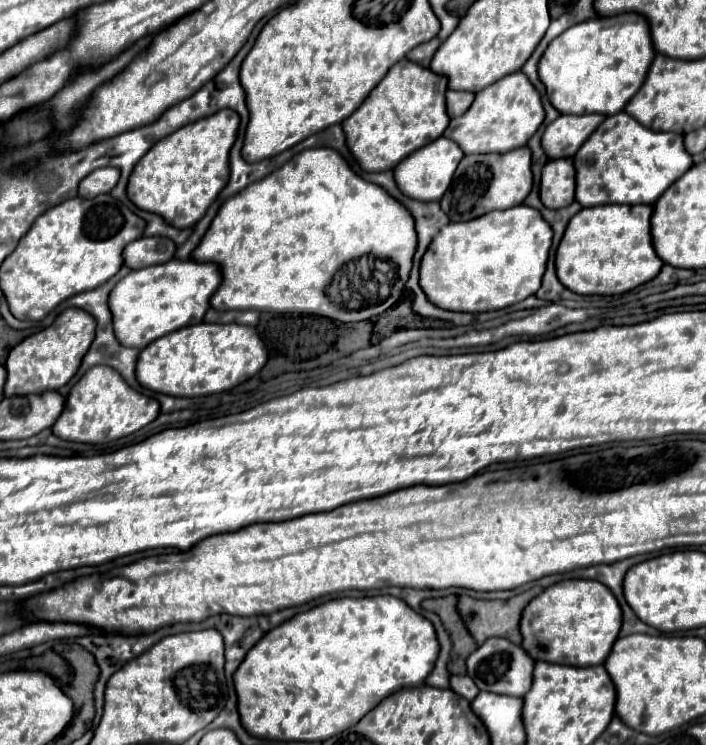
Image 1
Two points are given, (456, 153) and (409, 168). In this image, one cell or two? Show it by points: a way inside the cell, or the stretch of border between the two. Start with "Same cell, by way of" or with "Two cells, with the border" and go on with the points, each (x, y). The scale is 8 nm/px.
Same cell, by way of (434, 160), (416, 164)

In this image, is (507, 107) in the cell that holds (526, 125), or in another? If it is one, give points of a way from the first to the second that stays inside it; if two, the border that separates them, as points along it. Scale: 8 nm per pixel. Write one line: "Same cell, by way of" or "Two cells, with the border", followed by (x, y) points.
Same cell, by way of (516, 113)

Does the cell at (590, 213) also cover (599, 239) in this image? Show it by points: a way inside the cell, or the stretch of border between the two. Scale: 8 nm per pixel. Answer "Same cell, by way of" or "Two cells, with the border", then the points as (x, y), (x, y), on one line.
Same cell, by way of (593, 226)

